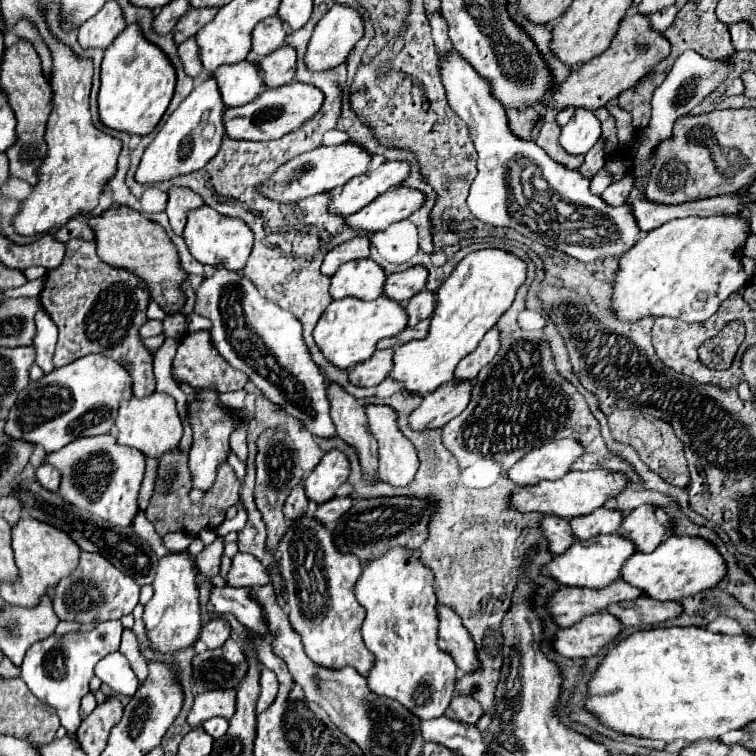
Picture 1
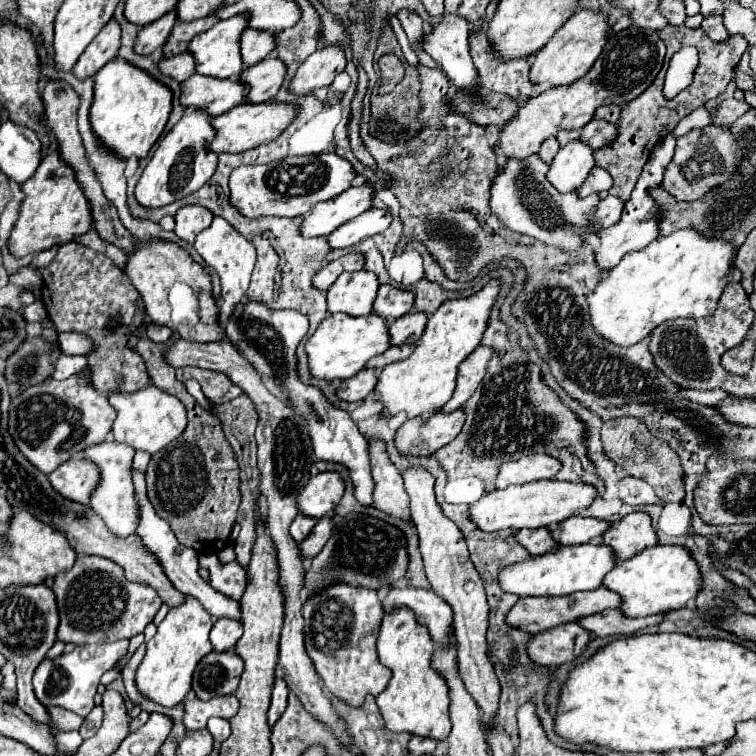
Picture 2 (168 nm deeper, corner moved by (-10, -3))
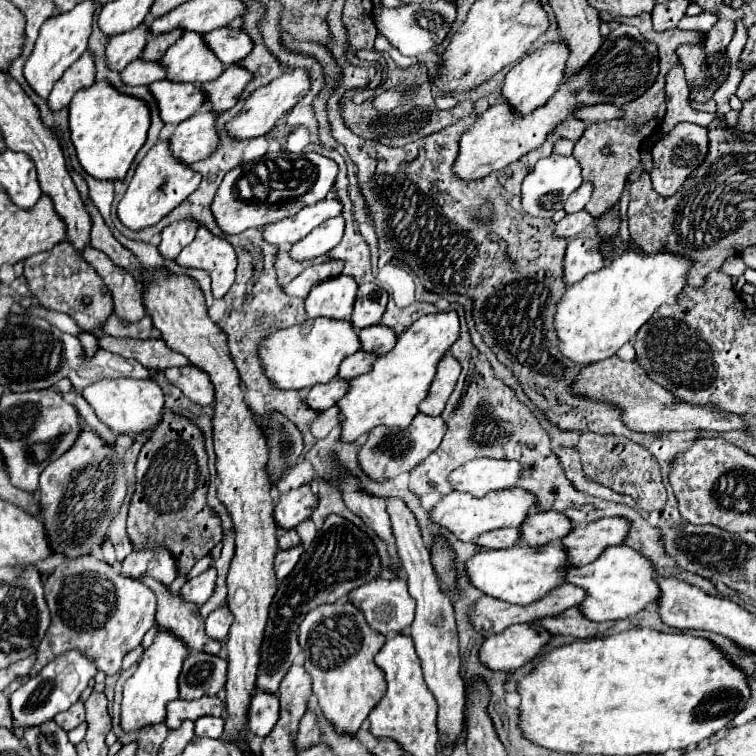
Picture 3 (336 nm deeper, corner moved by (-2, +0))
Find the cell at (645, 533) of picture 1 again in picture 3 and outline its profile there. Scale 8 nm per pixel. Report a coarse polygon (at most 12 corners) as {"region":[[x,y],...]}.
{"region":[[605,517],[563,537],[567,567],[621,545],[627,521]]}

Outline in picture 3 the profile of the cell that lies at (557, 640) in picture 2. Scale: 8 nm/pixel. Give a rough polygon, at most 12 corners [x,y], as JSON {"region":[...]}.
{"region":[[535,623],[489,635],[477,655],[491,671],[513,671],[547,641]]}

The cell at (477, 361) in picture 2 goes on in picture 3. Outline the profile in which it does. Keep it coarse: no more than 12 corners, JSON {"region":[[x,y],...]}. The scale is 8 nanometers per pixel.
{"region":[[439,361],[427,397],[419,403],[425,415],[441,415],[459,377],[459,363]]}

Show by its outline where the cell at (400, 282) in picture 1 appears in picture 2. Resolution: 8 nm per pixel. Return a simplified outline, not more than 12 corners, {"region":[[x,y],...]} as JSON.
{"region":[[381,284],[373,312],[391,322],[415,304],[411,290]]}

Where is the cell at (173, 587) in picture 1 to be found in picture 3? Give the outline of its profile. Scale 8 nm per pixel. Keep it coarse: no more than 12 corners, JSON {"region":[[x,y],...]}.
{"region":[[159,631],[127,679],[125,733],[157,725],[179,697],[185,645]]}

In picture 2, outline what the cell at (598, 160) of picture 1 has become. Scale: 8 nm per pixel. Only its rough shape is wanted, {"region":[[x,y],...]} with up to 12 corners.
{"region":[[593,166],[579,188],[579,196],[605,192],[611,188],[611,176]]}

